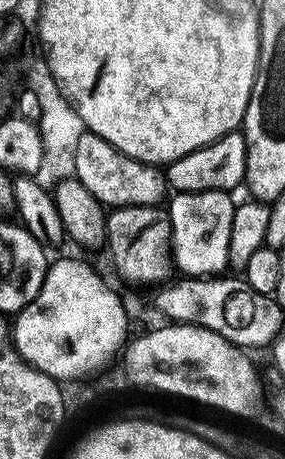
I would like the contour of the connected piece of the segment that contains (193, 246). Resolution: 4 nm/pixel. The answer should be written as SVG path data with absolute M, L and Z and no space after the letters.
M199 190L189 194L179 192L171 195L167 203L168 218L172 221L172 253L175 267L184 276L216 276L220 269L228 266L228 249L230 248L230 224L234 224L234 212L237 203L233 195L226 190Z

